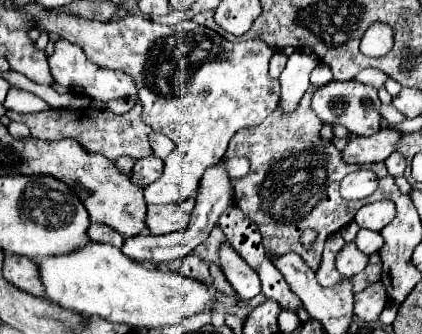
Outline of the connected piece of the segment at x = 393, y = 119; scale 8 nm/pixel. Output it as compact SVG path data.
M383 105L383 107L381 107L381 117L383 117L387 123L391 123L391 125L397 125L397 123L405 121L405 117L403 117L393 105Z

